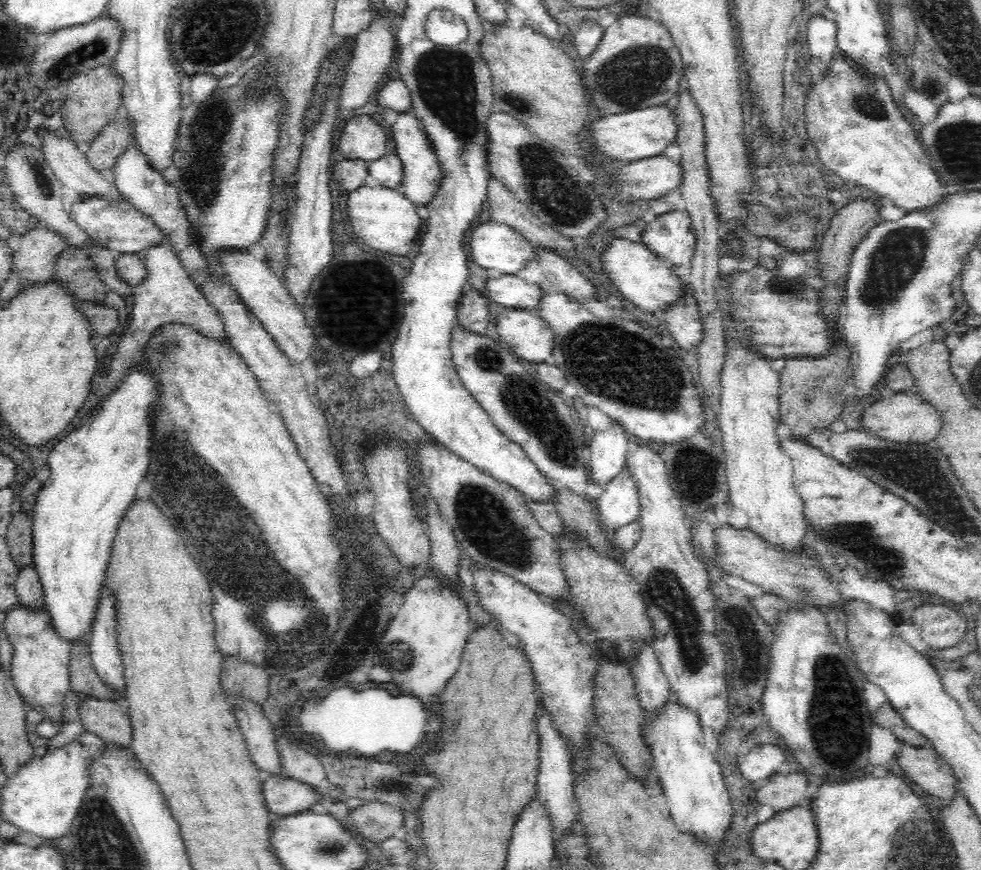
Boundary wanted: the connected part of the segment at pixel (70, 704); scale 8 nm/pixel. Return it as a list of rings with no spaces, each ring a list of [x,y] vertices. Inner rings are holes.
[[[78,641],[71,646],[71,660],[68,665],[69,691],[65,698],[63,717],[68,722],[76,721],[78,717],[78,693],[88,697],[114,701],[112,689],[98,677],[91,662],[89,643]]]

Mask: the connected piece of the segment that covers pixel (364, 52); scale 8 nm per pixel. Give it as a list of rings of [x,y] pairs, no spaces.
[[[384,19],[374,21],[366,32],[358,33],[355,37],[356,50],[354,50],[354,60],[350,62],[348,68],[348,78],[346,78],[340,98],[340,110],[338,110],[339,120],[348,119],[350,112],[364,106],[370,94],[378,90],[378,82],[382,82],[382,77],[386,74],[386,68],[391,66],[391,60],[394,56],[394,49],[397,47],[395,36],[391,28],[386,25]]]

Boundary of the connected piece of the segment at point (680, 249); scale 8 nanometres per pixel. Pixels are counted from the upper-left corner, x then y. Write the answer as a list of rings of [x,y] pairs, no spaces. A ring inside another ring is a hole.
[[[686,210],[657,216],[646,224],[640,240],[656,256],[664,256],[681,270],[690,266],[696,248],[696,235]]]

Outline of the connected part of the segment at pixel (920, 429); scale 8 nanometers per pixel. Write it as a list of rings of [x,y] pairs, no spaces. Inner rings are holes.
[[[896,393],[887,399],[880,398],[865,407],[860,415],[861,430],[876,435],[882,440],[898,444],[924,443],[934,440],[940,426],[942,426],[942,419],[940,419],[938,411],[926,403],[918,393],[910,394],[910,396]]]

